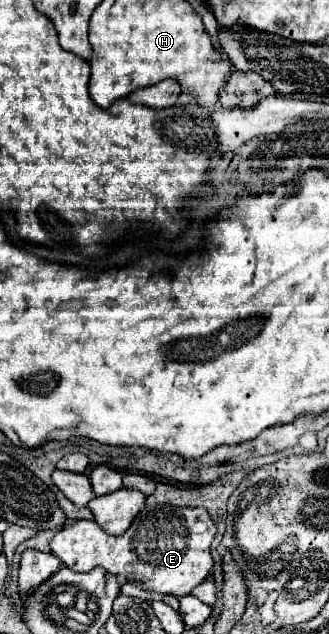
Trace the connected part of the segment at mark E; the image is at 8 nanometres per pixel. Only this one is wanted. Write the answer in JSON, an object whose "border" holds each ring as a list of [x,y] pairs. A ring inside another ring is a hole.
{"border":[[[145,507],[131,527],[119,535],[107,535],[95,521],[73,521],[65,525],[51,537],[51,553],[61,559],[61,563],[77,573],[87,573],[93,567],[103,567],[105,571],[123,577],[127,581],[141,583],[143,587],[163,593],[183,597],[189,595],[195,585],[209,577],[213,567],[213,557],[209,553],[211,541],[217,533],[207,509],[203,507]]]}

